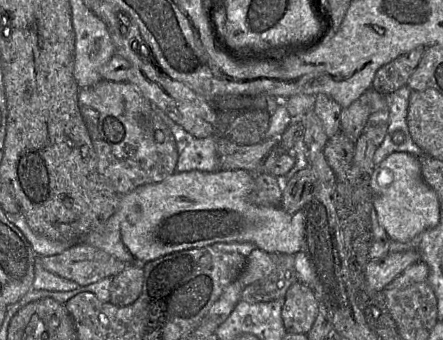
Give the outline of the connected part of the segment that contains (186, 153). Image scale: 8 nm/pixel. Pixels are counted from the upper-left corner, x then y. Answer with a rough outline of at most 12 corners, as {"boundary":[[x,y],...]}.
{"boundary":[[187,137],[175,172],[219,170],[217,138]]}

